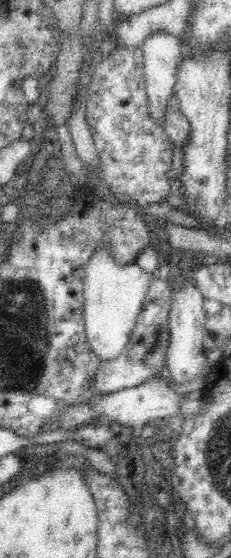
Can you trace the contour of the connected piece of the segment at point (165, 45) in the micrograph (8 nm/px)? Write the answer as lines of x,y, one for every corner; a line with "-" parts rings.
162,30
150,34
141,45
144,51
144,78
146,79
145,89
147,92
148,112
152,120
161,128
164,127
165,109
167,108
170,97
175,94
174,85
178,65
181,63
181,57
184,55
183,41

